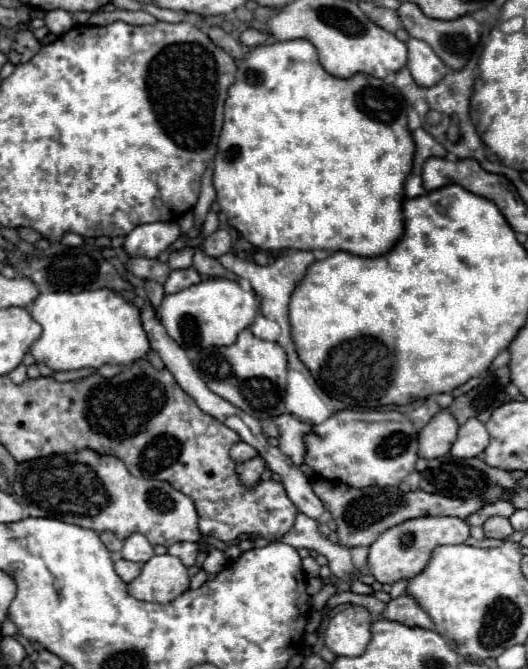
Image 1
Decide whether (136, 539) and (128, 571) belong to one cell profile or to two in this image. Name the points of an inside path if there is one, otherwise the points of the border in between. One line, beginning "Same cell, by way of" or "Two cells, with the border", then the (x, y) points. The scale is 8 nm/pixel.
Two cells, with the border (118, 556), (125, 558), (126, 560), (131, 560), (132, 562), (144, 563)

